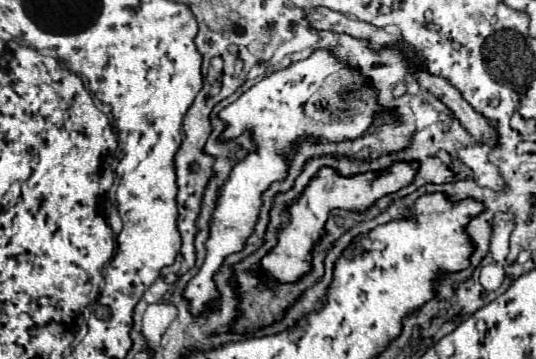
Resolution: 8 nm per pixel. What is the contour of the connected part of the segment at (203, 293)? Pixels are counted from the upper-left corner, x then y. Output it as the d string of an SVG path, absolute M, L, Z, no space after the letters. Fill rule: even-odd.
M314 51L308 59L292 63L288 69L264 77L246 93L242 93L232 105L220 111L220 117L226 121L224 137L236 139L244 129L252 129L258 151L246 155L232 169L230 179L220 189L218 205L212 215L210 239L206 241L206 261L184 291L184 297L190 301L192 313L200 313L204 305L216 297L212 275L218 271L224 257L244 247L244 241L252 233L258 219L262 191L272 181L286 177L288 167L282 155L284 151L288 151L290 143L300 137L320 141L342 141L360 137L368 131L372 113L376 111L378 105L374 91L362 87L360 73L336 61L330 51ZM346 89L350 91L350 95L344 95Z

